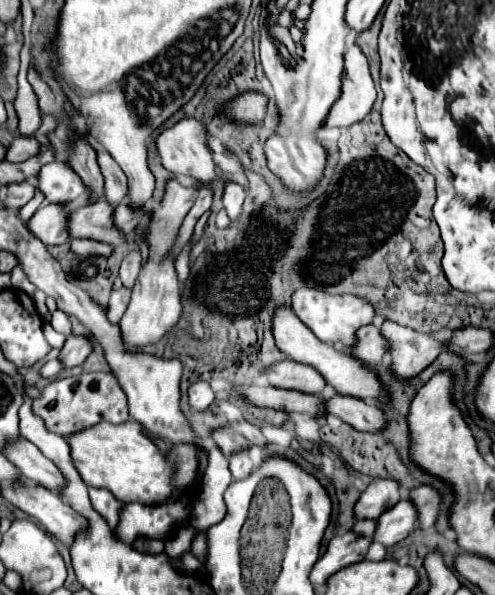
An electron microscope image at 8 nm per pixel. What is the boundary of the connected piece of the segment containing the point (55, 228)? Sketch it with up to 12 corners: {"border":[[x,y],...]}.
{"border":[[45,204],[27,222],[45,246],[65,244],[67,208]]}

